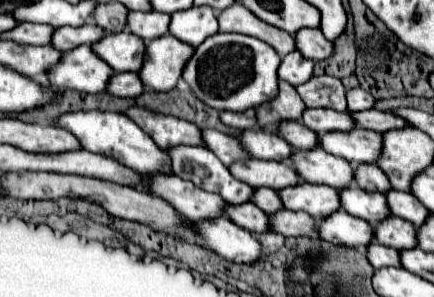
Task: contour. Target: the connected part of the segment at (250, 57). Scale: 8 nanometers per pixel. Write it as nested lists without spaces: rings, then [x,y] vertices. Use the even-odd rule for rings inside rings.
[[[216,33],[196,49],[182,77],[206,105],[218,111],[246,111],[278,95],[278,65],[280,55],[268,43],[240,33]]]

